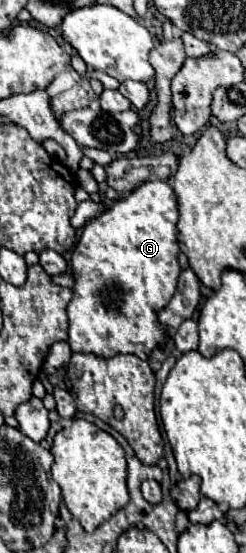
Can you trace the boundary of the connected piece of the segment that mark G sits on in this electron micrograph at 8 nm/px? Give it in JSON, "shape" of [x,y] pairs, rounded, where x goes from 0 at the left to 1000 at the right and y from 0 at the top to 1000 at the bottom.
{"shape":[[[614,325],[614,329],[581,329],[573,336],[557,336],[524,354],[467,362],[467,369],[443,380],[427,380],[411,391],[362,398],[337,409],[329,430],[321,430],[297,459],[289,459],[289,495],[297,495],[305,514],[297,514],[297,539],[272,550],[272,571],[280,571],[280,615],[272,618],[280,618],[297,637],[386,640],[394,647],[459,647],[467,640],[541,640],[573,651],[598,651],[630,633],[671,629],[671,622],[679,622],[679,590],[646,579],[646,564],[663,564],[671,553],[687,550],[687,542],[703,539],[711,521],[720,521],[720,506],[728,506],[728,495],[736,495],[736,481],[720,474],[720,456],[728,456],[720,416],[711,416],[720,394],[728,394],[728,376],[720,376],[720,354],[695,340],[695,329],[687,325]]]}

